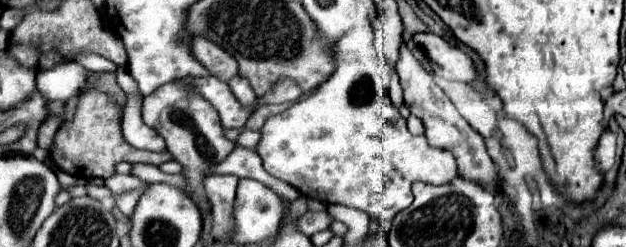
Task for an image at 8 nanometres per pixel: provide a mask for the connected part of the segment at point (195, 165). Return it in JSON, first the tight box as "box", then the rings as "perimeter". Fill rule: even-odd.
{"box":[142,83,236,213],"perimeter":[[[166,83],[164,87],[158,87],[152,95],[144,97],[142,119],[146,125],[154,127],[164,137],[166,149],[184,167],[182,177],[192,193],[190,199],[198,203],[202,213],[210,213],[212,207],[204,193],[204,179],[208,171],[214,165],[222,163],[236,147],[234,141],[224,137],[224,129],[220,125],[220,117],[216,109],[200,95],[192,95],[192,89],[186,87],[184,83]]]}

